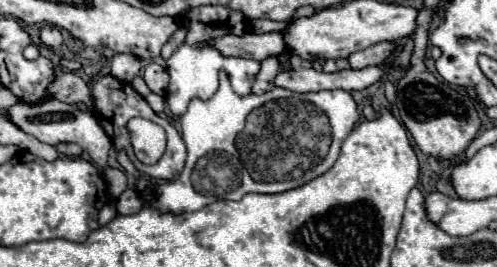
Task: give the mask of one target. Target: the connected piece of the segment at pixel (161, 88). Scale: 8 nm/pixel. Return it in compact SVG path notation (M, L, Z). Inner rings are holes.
M155 62L147 64L145 70L143 70L143 80L145 80L145 84L149 86L151 92L155 92L159 96L165 96L165 88L169 84L169 74L163 66L159 66Z

